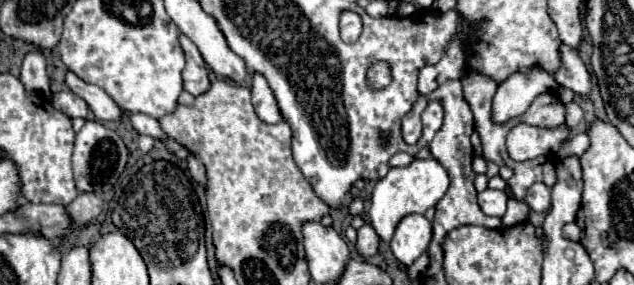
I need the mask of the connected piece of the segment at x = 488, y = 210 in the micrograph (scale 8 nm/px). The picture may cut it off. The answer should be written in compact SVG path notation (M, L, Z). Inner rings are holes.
M483 190L479 194L479 206L487 216L503 216L505 206L507 206L507 194L503 190Z

